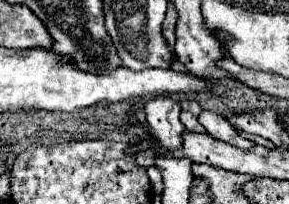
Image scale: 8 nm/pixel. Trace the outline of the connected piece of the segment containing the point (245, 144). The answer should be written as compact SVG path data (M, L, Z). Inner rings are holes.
M202 110L198 122L206 128L206 132L210 136L214 136L214 138L218 138L222 142L228 142L228 144L238 146L238 148L250 148L252 146L252 142L246 140L246 138L242 138L238 134L238 130L224 116L220 116L220 114L214 114L210 110Z

